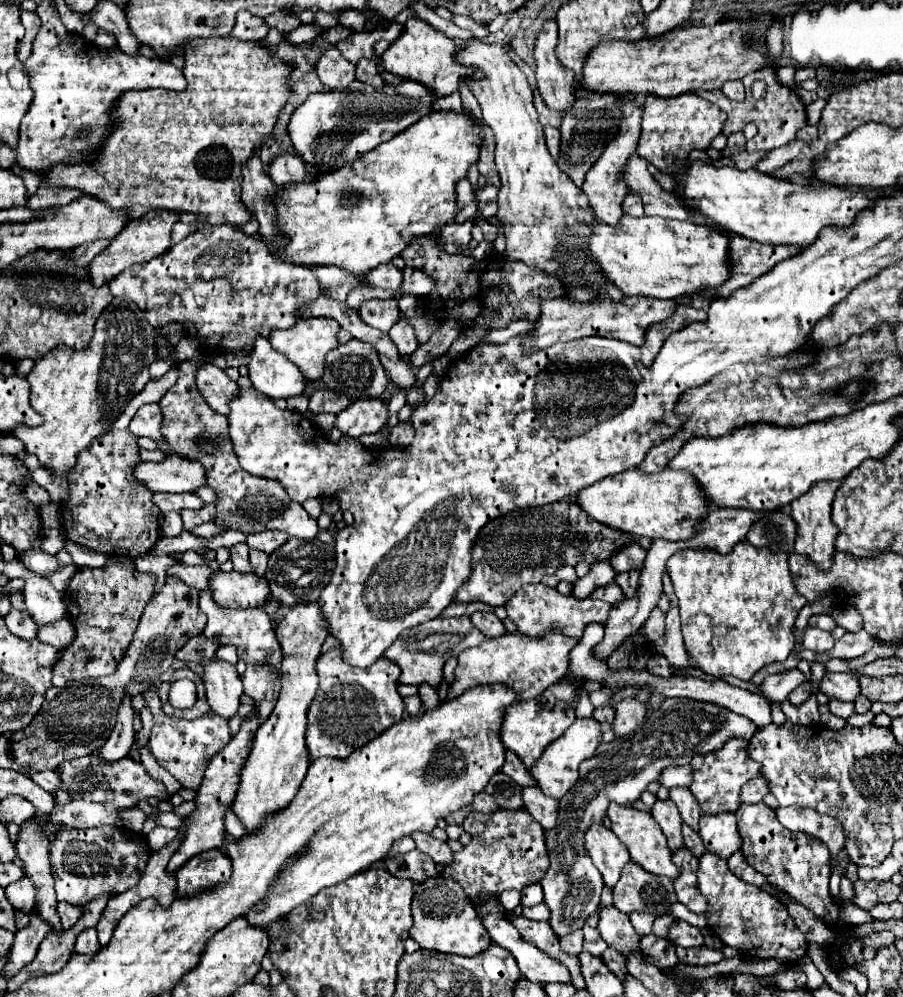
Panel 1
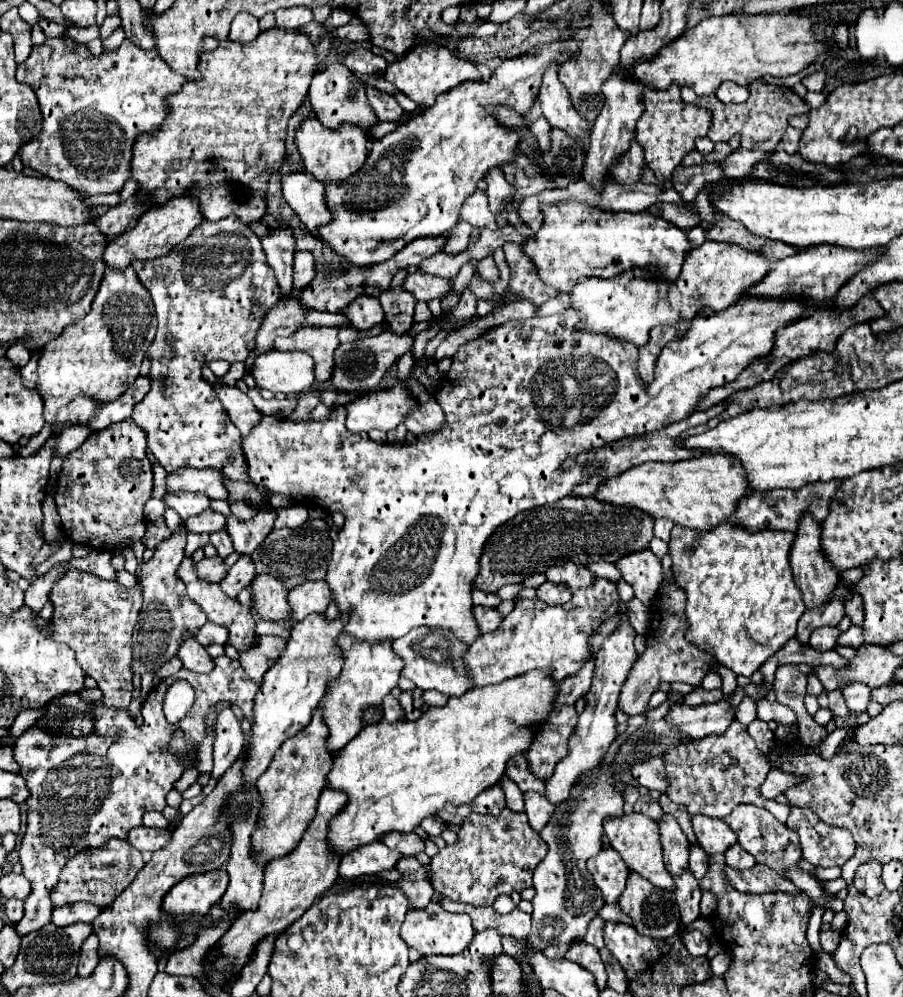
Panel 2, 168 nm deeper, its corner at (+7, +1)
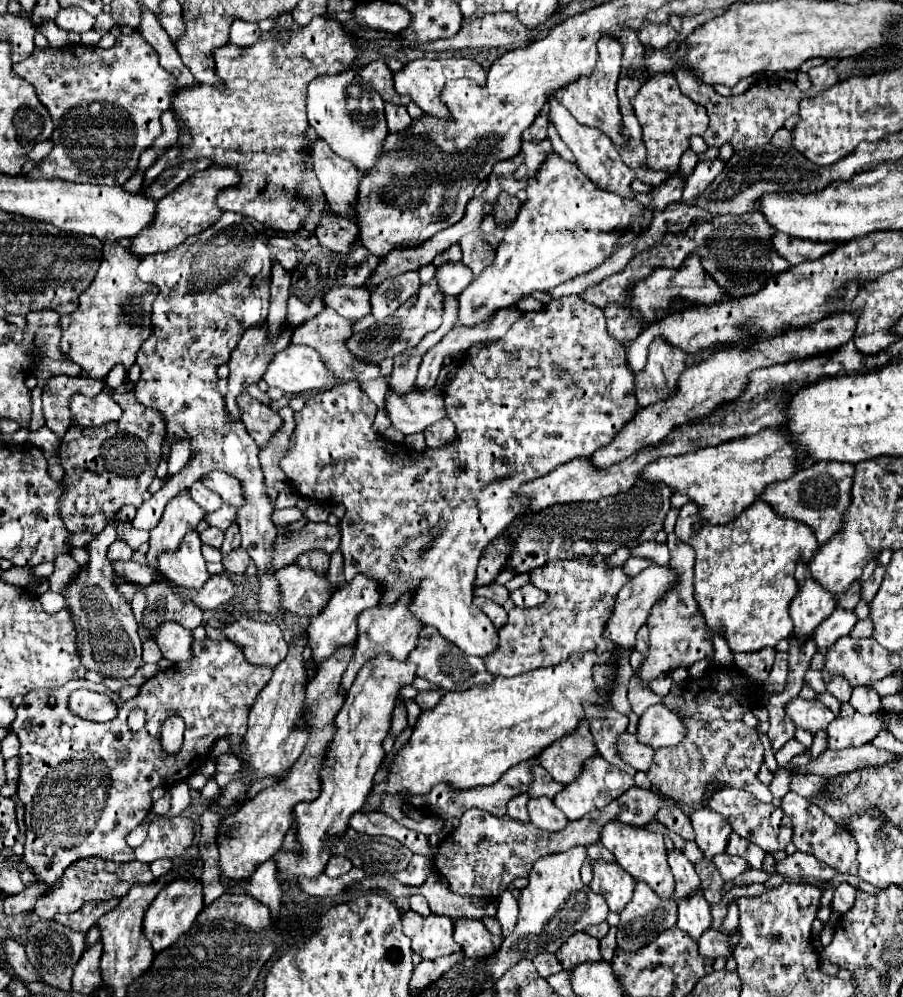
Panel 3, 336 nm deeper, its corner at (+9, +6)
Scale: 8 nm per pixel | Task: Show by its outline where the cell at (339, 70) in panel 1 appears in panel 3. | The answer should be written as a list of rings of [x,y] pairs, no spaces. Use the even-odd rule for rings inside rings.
[[[345,69],[337,75],[319,75],[307,87],[307,117],[309,125],[321,139],[343,159],[355,163],[361,171],[375,167],[381,143],[387,137],[383,99],[369,83],[359,79],[355,69]]]

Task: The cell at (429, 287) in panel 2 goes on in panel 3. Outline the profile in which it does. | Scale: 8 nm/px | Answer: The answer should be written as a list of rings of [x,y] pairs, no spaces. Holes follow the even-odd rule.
[[[445,263],[437,267],[435,281],[443,295],[459,295],[473,281],[473,273],[463,263]]]

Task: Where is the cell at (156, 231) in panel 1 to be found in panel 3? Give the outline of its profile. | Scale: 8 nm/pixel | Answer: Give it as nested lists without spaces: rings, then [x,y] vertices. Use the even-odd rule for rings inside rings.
[[[209,167],[209,169],[197,171],[195,175],[191,175],[189,181],[181,183],[175,191],[171,191],[171,195],[165,195],[157,201],[155,219],[139,235],[131,239],[129,251],[139,257],[153,255],[159,251],[169,251],[171,247],[177,247],[179,243],[183,243],[185,237],[197,235],[201,229],[213,225],[221,217],[221,211],[215,203],[217,193],[237,183],[239,183],[239,173],[231,167]]]

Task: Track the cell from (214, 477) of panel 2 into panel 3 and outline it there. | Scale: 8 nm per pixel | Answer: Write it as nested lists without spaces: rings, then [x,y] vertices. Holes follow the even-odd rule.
[[[211,471],[207,473],[205,477],[201,477],[201,483],[219,493],[221,495],[221,501],[227,503],[227,505],[233,505],[233,507],[239,507],[239,503],[243,501],[241,497],[241,487],[239,487],[239,481],[223,471]]]

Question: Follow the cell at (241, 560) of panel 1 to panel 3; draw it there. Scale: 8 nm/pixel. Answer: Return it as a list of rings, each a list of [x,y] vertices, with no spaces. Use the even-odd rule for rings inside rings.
[[[209,527],[209,529],[205,529],[203,533],[201,533],[201,541],[205,543],[205,545],[211,545],[211,547],[221,547],[221,543],[223,543],[223,531],[219,531],[217,527]]]

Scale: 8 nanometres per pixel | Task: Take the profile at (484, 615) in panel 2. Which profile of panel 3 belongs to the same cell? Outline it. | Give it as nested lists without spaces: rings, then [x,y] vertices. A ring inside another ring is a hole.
[[[475,597],[473,599],[473,603],[493,621],[493,625],[499,629],[505,621],[507,621],[507,613],[505,613],[505,609],[501,607],[501,605],[497,605],[497,603],[491,603],[491,599],[483,599],[483,597]]]

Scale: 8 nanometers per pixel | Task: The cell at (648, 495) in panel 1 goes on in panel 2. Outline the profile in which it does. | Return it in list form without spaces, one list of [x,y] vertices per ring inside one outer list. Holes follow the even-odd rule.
[[[701,454],[699,458],[673,464],[657,462],[633,466],[621,476],[605,480],[599,486],[595,498],[615,506],[639,508],[653,518],[669,518],[685,528],[713,530],[735,512],[739,496],[747,492],[749,488],[745,488],[745,468],[741,468],[737,460],[721,454]]]

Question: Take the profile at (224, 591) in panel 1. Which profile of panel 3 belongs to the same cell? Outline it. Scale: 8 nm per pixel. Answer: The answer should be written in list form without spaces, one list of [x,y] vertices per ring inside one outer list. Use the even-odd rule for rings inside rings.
[[[287,565],[279,569],[275,577],[279,583],[281,607],[293,615],[317,615],[331,597],[327,577],[315,575],[311,569]]]

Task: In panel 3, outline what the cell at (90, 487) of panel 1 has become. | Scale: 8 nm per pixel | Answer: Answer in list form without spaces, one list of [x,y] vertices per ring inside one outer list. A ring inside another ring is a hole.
[[[117,391],[117,401],[127,401],[127,403],[121,403],[121,405],[123,405],[123,417],[121,417],[117,423],[105,423],[105,425],[101,425],[101,427],[71,427],[71,429],[65,433],[63,441],[61,441],[59,461],[61,461],[63,469],[65,469],[65,475],[63,475],[65,491],[63,491],[61,501],[59,501],[59,515],[61,515],[65,527],[67,527],[71,533],[89,531],[89,533],[97,535],[97,533],[103,531],[103,527],[107,525],[109,517],[111,517],[115,511],[119,511],[123,506],[130,504],[138,508],[144,501],[143,494],[149,489],[149,483],[151,483],[153,477],[155,477],[157,463],[161,461],[161,447],[159,447],[159,443],[163,441],[163,419],[159,419],[159,415],[155,415],[155,411],[147,411],[147,407],[139,407],[139,403],[137,403],[137,399],[135,399],[133,393],[127,393],[127,395],[125,395],[125,393],[119,393],[119,391]]]

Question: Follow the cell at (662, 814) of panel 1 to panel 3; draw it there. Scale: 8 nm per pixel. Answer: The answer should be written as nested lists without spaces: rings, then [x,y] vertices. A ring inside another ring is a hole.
[[[671,849],[667,853],[667,861],[675,877],[675,899],[687,897],[691,891],[699,889],[699,875],[695,873],[695,867],[679,849]]]

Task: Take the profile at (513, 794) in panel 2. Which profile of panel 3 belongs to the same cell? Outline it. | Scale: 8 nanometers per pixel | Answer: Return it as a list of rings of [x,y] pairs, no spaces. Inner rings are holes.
[[[527,793],[515,795],[507,803],[507,815],[511,815],[513,819],[519,819],[519,821],[529,821],[529,815],[527,815],[527,799],[529,799]]]

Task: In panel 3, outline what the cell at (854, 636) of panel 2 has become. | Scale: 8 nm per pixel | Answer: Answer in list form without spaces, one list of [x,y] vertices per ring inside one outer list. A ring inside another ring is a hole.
[[[863,619],[863,621],[859,621],[855,625],[855,629],[851,631],[851,637],[855,637],[855,639],[859,639],[859,637],[871,637],[871,633],[873,633],[871,619]]]

